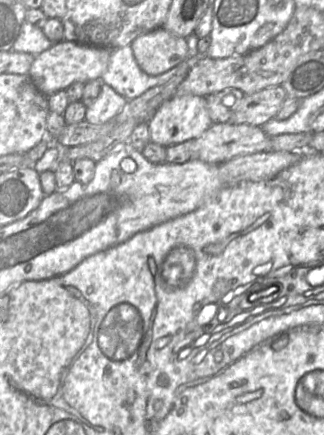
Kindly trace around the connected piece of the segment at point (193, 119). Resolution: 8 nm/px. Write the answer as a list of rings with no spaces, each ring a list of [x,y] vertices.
[[[174,95],[149,117],[150,141],[167,148],[200,137],[212,124],[205,97]]]

